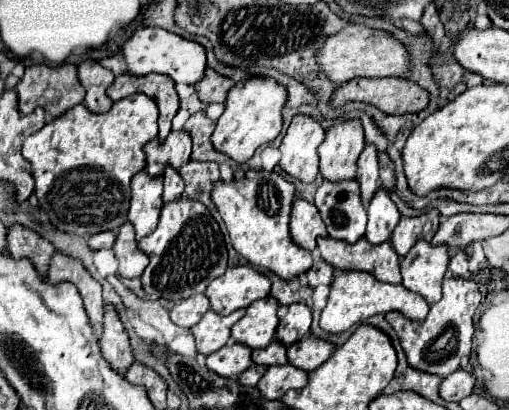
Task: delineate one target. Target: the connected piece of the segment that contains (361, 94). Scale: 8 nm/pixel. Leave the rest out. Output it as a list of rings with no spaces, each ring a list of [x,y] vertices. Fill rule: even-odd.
[[[359,77],[335,89],[333,103],[339,107],[347,101],[365,101],[377,105],[385,113],[405,115],[423,111],[429,105],[429,91],[403,77]]]

